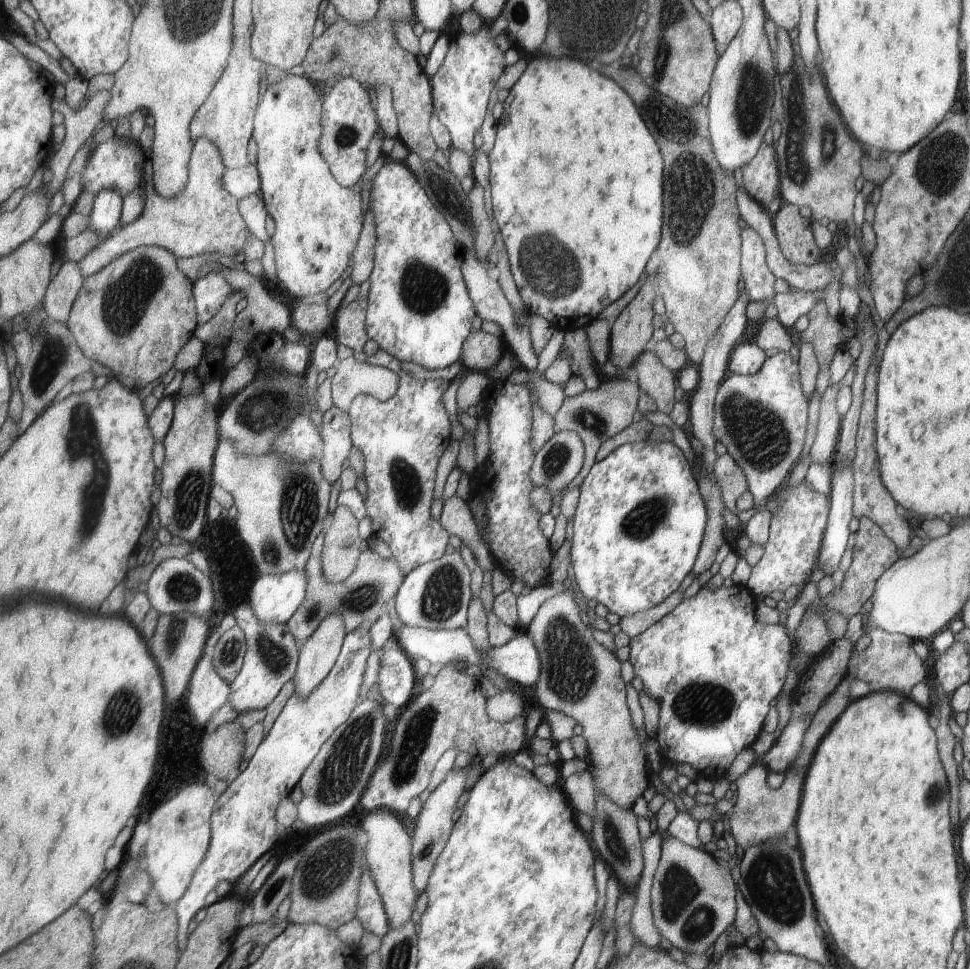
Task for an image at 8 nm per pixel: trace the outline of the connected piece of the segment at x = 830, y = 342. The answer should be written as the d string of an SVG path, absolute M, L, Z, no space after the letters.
M821 300L806 314L808 325L799 332L801 342L812 344L818 368L827 367L839 346L841 320L829 316L827 305Z

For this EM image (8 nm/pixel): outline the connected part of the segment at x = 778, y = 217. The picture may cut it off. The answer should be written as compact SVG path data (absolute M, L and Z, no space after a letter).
M781 203L772 220L781 254L794 265L809 266L822 256L810 227L811 219L799 215L798 206Z

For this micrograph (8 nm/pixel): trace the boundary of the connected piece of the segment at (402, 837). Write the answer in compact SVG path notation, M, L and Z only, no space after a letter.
M388 809L368 811L362 821L362 827L368 838L365 846L366 862L384 900L390 926L395 929L401 928L411 920L413 912L416 912L417 896L420 894L414 884L414 837L409 836L400 818Z

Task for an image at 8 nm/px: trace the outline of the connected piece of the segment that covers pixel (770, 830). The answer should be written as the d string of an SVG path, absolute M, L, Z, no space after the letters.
M752 764L742 775L734 780L736 784L735 802L726 818L726 828L737 846L743 850L771 837L783 837L783 834L796 819L804 781L803 769L789 767L784 773L784 782L776 789L770 789L766 783L768 771L763 766Z

